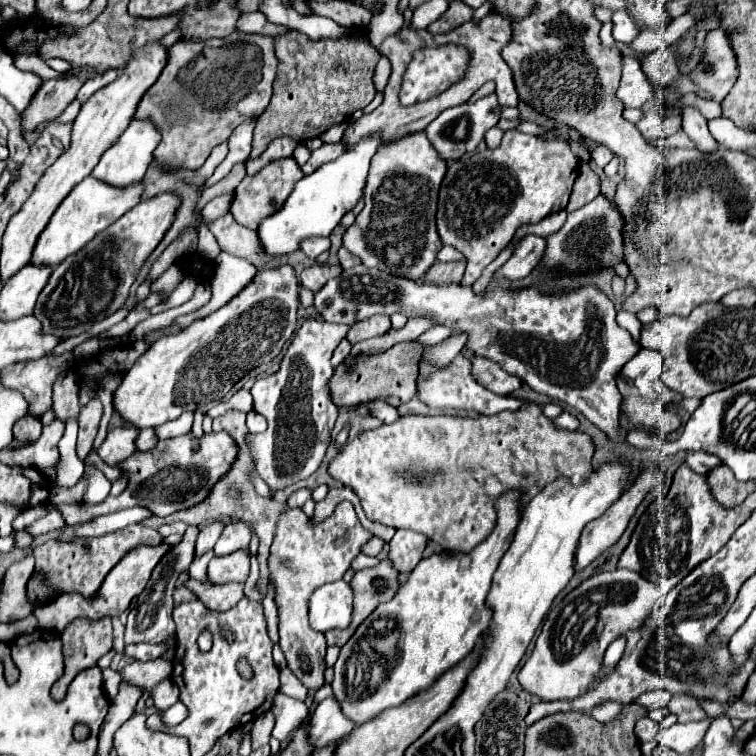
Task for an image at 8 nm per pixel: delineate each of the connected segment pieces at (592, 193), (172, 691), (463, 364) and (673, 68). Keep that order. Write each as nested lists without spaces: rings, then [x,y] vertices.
[[[583,164],[581,170],[579,170],[579,178],[575,180],[575,186],[573,186],[573,192],[571,192],[571,200],[569,200],[565,210],[573,212],[573,210],[585,206],[587,202],[591,202],[597,196],[599,196],[599,178],[589,168],[589,164]]]
[[[165,678],[163,682],[155,684],[150,694],[157,712],[165,712],[179,700],[179,688],[171,678]]]
[[[459,354],[449,368],[445,370],[435,370],[425,374],[423,380],[417,382],[417,398],[427,404],[429,408],[455,408],[455,410],[473,410],[477,414],[485,414],[485,416],[493,416],[499,414],[503,410],[515,412],[519,410],[523,404],[527,404],[527,400],[519,400],[519,398],[511,398],[511,396],[499,396],[493,394],[491,390],[485,390],[481,384],[475,382],[473,374],[471,374],[471,360],[465,354]]]
[[[661,48],[661,50],[655,50],[651,54],[647,54],[641,62],[641,68],[645,72],[645,76],[649,78],[649,82],[653,86],[671,86],[675,82],[675,88],[681,92],[681,94],[687,94],[687,92],[695,92],[705,100],[712,100],[710,94],[699,89],[691,78],[687,78],[685,74],[681,74],[677,70],[677,62],[673,58],[673,52],[669,48]]]

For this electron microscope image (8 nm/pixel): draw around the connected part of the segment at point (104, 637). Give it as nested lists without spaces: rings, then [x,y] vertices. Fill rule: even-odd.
[[[103,618],[99,622],[79,620],[71,622],[67,630],[61,634],[63,638],[63,658],[65,658],[65,672],[55,682],[51,694],[55,700],[61,700],[65,694],[67,684],[75,678],[77,672],[91,668],[97,660],[111,650],[111,618]]]

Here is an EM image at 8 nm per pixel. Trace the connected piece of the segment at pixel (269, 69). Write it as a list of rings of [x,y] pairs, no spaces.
[[[233,32],[225,38],[213,38],[205,42],[175,42],[169,48],[169,54],[171,58],[163,74],[159,76],[155,86],[151,86],[151,90],[143,96],[143,102],[139,104],[139,114],[135,114],[135,118],[151,118],[159,126],[163,140],[155,150],[155,158],[163,162],[179,162],[179,166],[183,168],[197,170],[203,166],[211,150],[217,144],[225,142],[243,120],[251,116],[261,116],[265,112],[273,92],[271,84],[277,74],[273,38]]]

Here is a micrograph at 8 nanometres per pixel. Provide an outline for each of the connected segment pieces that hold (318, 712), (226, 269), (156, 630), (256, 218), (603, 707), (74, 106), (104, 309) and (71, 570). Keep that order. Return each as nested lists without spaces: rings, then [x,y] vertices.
[[[325,698],[313,712],[311,722],[311,744],[313,748],[323,748],[335,740],[345,738],[353,728],[355,722],[351,722],[343,712],[341,712],[341,704],[337,702],[337,698]]]
[[[221,252],[215,260],[215,274],[211,278],[211,300],[201,306],[199,310],[187,314],[187,316],[179,316],[175,320],[177,328],[185,328],[195,320],[205,318],[207,314],[211,314],[213,310],[221,308],[227,300],[233,298],[233,294],[237,294],[239,290],[243,290],[243,286],[247,286],[253,278],[253,264],[247,262],[245,258]]]
[[[189,526],[183,540],[173,546],[167,556],[161,558],[161,562],[155,566],[151,580],[147,582],[145,590],[139,594],[139,598],[135,600],[135,604],[129,610],[127,616],[127,626],[125,626],[125,644],[137,644],[137,642],[149,642],[149,644],[161,644],[167,638],[171,638],[171,634],[175,632],[175,624],[171,622],[171,610],[173,610],[173,588],[175,582],[179,578],[179,574],[183,570],[189,568],[189,564],[195,558],[195,540],[197,540],[199,528],[197,526]]]
[[[281,158],[277,162],[271,162],[267,166],[263,166],[259,170],[259,174],[253,176],[245,176],[241,186],[235,190],[235,200],[231,206],[231,214],[235,216],[235,220],[251,230],[257,230],[261,220],[265,220],[267,216],[275,214],[285,200],[289,198],[289,194],[293,192],[293,186],[297,180],[303,178],[303,172],[299,168],[299,164],[293,158]]]
[[[599,704],[599,706],[595,706],[595,708],[591,708],[591,710],[587,710],[587,714],[589,716],[593,716],[595,720],[599,720],[599,722],[611,722],[617,714],[619,714],[619,710],[623,708],[623,704]]]
[[[78,100],[73,102],[64,110],[64,112],[56,118],[56,121],[60,123],[72,123],[76,118],[82,104]]]
[[[173,192],[147,198],[99,232],[83,250],[57,264],[35,306],[35,316],[41,320],[43,330],[63,338],[85,334],[95,322],[123,308],[141,266],[175,222],[179,204],[181,198]]]
[[[133,524],[127,526],[123,530],[111,532],[111,534],[103,534],[97,538],[81,538],[75,542],[67,542],[61,544],[57,540],[47,540],[45,544],[37,546],[33,550],[35,554],[35,570],[45,572],[47,582],[59,592],[59,594],[67,594],[67,592],[81,592],[83,596],[91,598],[93,594],[97,594],[101,582],[105,580],[105,576],[109,574],[109,570],[133,548],[141,546],[141,544],[149,544],[149,546],[159,546],[163,542],[163,536],[157,530],[151,530],[143,524]]]

